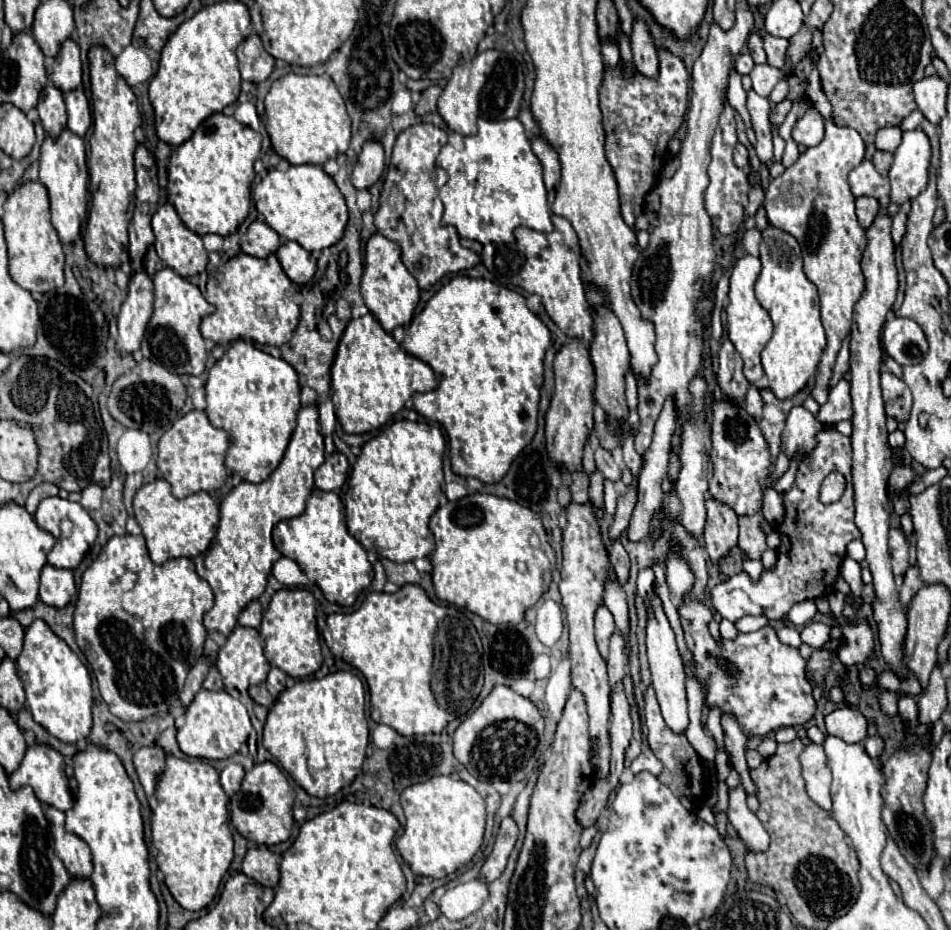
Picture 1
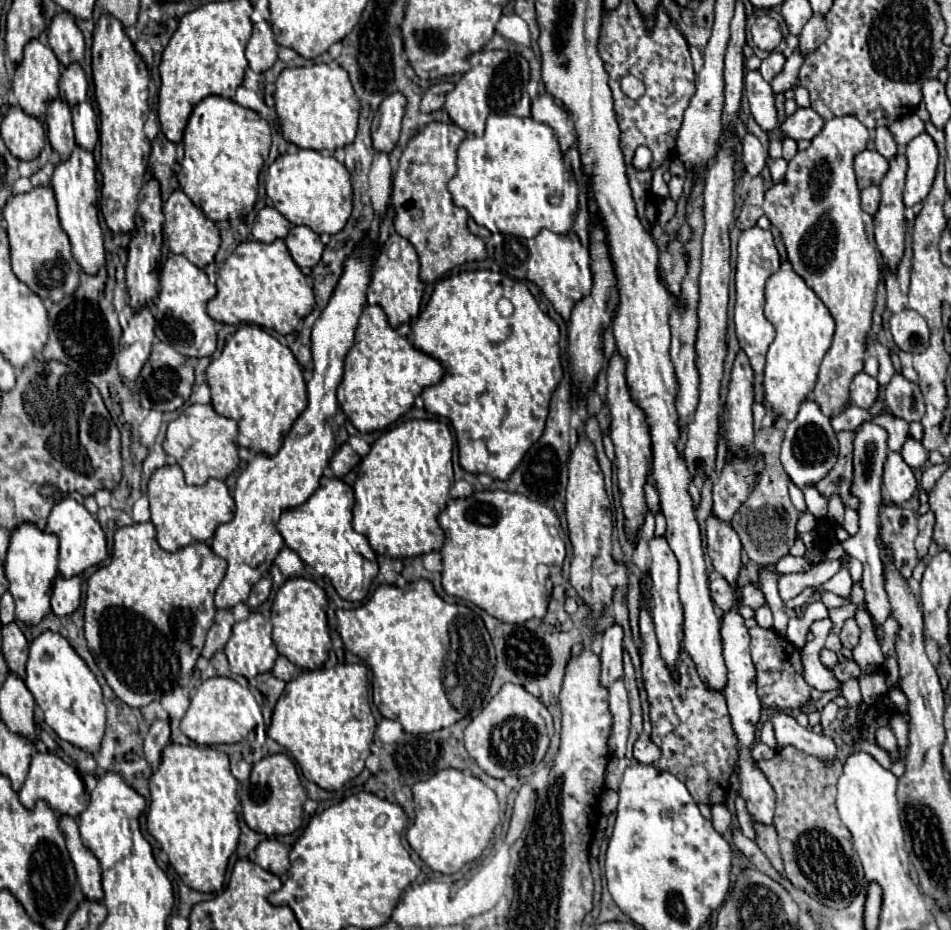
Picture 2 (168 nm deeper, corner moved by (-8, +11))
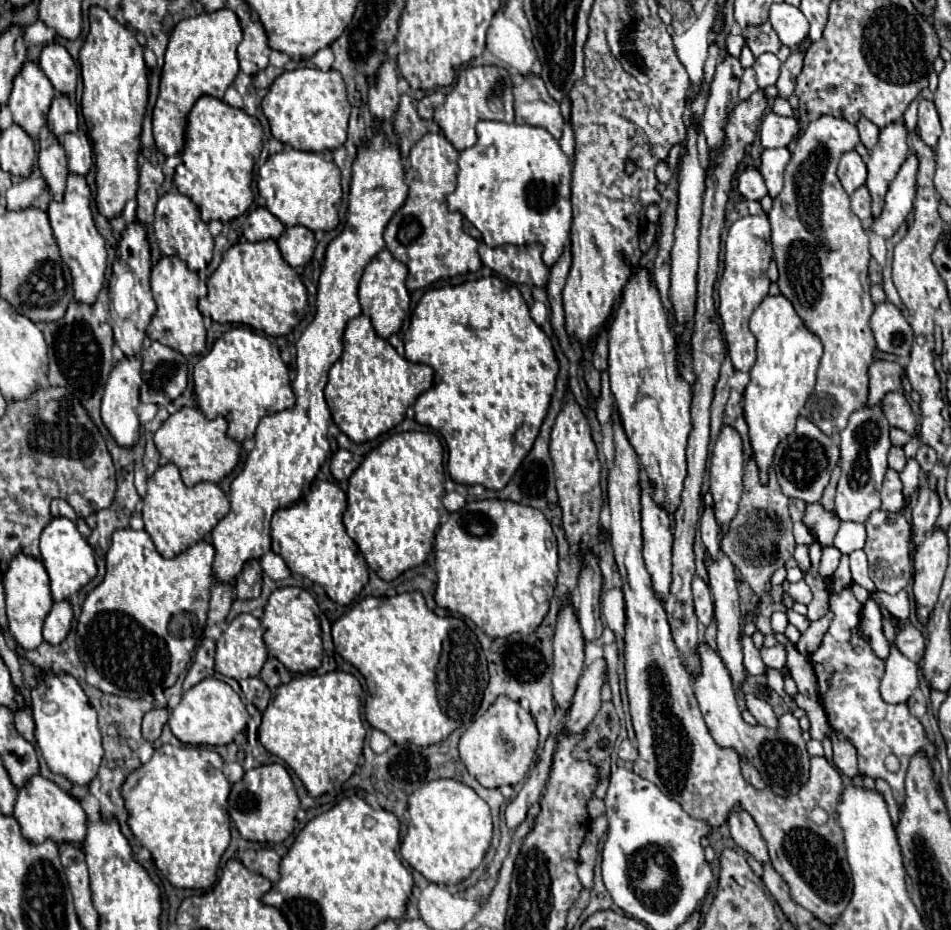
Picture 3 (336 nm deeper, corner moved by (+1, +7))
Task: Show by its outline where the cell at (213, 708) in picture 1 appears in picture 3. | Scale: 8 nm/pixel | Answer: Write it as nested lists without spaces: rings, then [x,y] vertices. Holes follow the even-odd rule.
[[[206,678],[182,694],[182,700],[172,710],[168,720],[172,734],[184,744],[230,744],[238,732],[246,730],[248,712],[240,696],[222,680]]]

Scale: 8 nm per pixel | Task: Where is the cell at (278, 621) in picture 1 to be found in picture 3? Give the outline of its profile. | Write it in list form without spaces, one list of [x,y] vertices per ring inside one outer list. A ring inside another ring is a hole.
[[[278,588],[264,608],[262,626],[268,654],[278,658],[294,674],[312,672],[322,664],[322,630],[316,616],[319,612],[316,600],[304,588]]]

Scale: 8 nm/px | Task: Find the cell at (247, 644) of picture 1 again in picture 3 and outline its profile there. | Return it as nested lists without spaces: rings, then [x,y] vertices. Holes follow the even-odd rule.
[[[238,614],[222,632],[222,636],[216,642],[216,672],[222,676],[230,676],[234,680],[246,680],[250,676],[258,676],[268,654],[266,644],[262,640],[264,628],[260,626],[260,620],[252,614]]]

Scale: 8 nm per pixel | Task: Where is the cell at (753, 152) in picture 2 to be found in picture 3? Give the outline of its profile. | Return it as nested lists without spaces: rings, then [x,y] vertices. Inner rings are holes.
[[[744,168],[738,174],[738,192],[746,200],[762,200],[766,196],[764,178],[760,178],[756,168]]]

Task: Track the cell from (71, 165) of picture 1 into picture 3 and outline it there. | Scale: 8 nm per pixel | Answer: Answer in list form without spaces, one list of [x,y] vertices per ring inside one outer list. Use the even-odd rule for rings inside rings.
[[[70,174],[68,186],[62,202],[50,202],[48,218],[54,232],[54,238],[60,248],[62,260],[68,264],[72,280],[74,280],[74,298],[82,304],[94,304],[98,292],[104,284],[106,274],[106,242],[94,226],[92,210],[90,210],[90,188],[84,178]]]

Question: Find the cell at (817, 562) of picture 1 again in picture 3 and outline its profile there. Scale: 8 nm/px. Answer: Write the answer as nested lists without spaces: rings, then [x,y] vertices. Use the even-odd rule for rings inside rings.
[[[694,576],[692,592],[694,592],[696,618],[698,618],[700,624],[708,626],[710,620],[712,620],[712,594],[710,594],[710,588],[708,588],[708,584],[700,576]]]

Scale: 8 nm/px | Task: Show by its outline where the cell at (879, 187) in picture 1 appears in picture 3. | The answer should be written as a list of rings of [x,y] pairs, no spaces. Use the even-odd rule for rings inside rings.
[[[856,150],[846,152],[838,164],[838,180],[846,194],[852,194],[856,188],[866,184],[866,164]]]

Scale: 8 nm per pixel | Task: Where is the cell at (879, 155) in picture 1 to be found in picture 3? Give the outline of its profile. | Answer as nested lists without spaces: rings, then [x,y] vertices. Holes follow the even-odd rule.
[[[864,116],[856,122],[856,128],[858,128],[858,134],[860,134],[862,144],[870,150],[870,148],[876,144],[876,138],[878,138],[880,130],[878,130],[878,128],[868,120],[868,118],[864,118]]]

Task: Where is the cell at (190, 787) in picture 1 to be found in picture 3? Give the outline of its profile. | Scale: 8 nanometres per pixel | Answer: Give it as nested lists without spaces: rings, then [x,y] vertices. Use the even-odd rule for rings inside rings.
[[[162,744],[154,756],[136,768],[122,786],[124,806],[128,810],[128,826],[144,848],[150,850],[154,864],[176,888],[210,888],[216,882],[216,872],[224,850],[230,844],[228,794],[230,782],[222,774],[224,760],[218,752],[202,746],[170,746]]]

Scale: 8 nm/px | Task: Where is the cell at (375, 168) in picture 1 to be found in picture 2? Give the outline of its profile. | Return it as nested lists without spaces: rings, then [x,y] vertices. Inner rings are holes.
[[[391,94],[381,102],[371,124],[371,140],[377,152],[391,152],[399,140],[401,118],[405,112],[405,98],[401,94]]]

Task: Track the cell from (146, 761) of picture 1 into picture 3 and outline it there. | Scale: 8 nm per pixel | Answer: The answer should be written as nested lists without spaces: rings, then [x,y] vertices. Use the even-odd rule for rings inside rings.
[[[152,708],[146,716],[144,716],[144,724],[142,724],[142,734],[148,742],[154,742],[160,732],[162,732],[162,726],[166,724],[168,720],[168,714],[170,710],[168,708]]]

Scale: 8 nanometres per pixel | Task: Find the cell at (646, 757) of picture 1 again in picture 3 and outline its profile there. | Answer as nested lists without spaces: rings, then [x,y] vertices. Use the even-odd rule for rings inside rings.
[[[626,738],[622,744],[620,744],[620,750],[618,750],[618,756],[622,758],[622,760],[630,760],[630,762],[634,762],[636,760],[636,748],[632,746],[632,742]]]

